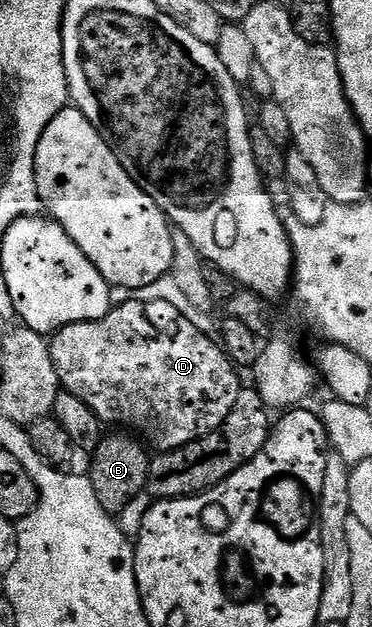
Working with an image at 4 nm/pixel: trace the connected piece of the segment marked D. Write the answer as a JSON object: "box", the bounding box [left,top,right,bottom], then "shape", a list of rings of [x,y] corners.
{"box":[48,299,244,451],"shape":[[[127,299],[115,304],[111,308],[110,313],[104,315],[104,319],[72,323],[68,327],[59,329],[57,333],[49,338],[48,344],[50,346],[50,354],[52,355],[52,363],[58,372],[61,388],[65,392],[76,395],[83,401],[98,416],[99,421],[103,423],[109,423],[111,421],[114,425],[122,424],[127,425],[130,429],[135,429],[139,434],[134,433],[154,451],[179,449],[196,439],[200,439],[204,435],[213,433],[214,430],[221,427],[224,419],[228,419],[232,407],[236,407],[238,392],[244,388],[244,385],[243,382],[238,382],[239,370],[236,368],[234,362],[227,357],[226,351],[222,348],[221,344],[215,338],[213,341],[208,334],[201,333],[182,312],[183,310],[179,306],[168,303],[167,301],[132,301]]]}

